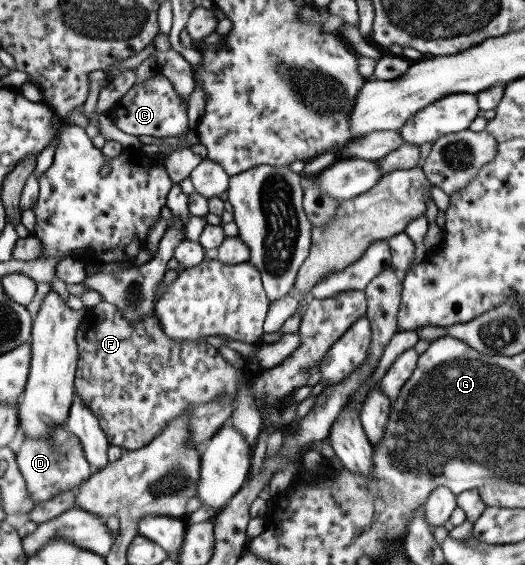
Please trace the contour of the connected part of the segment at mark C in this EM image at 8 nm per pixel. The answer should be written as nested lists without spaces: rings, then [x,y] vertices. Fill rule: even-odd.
[[[159,71],[147,80],[133,84],[110,108],[110,118],[117,128],[132,136],[178,136],[188,132],[186,100],[180,98],[172,84]]]

